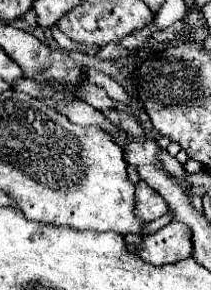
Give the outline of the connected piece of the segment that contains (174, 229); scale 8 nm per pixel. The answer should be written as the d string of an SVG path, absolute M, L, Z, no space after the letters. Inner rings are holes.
M173 219L163 229L145 235L139 247L127 245L127 251L151 265L169 265L191 255L191 235L187 235L187 227L183 227L183 223L175 223Z

